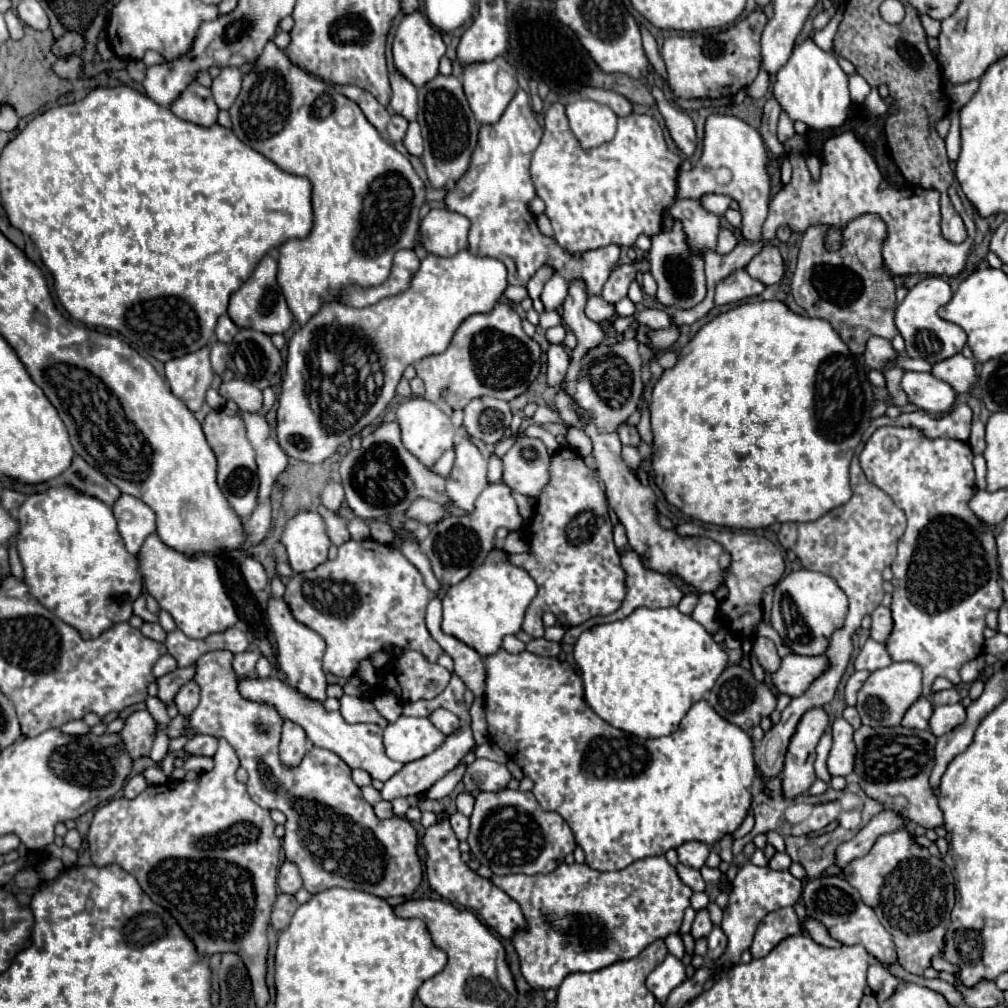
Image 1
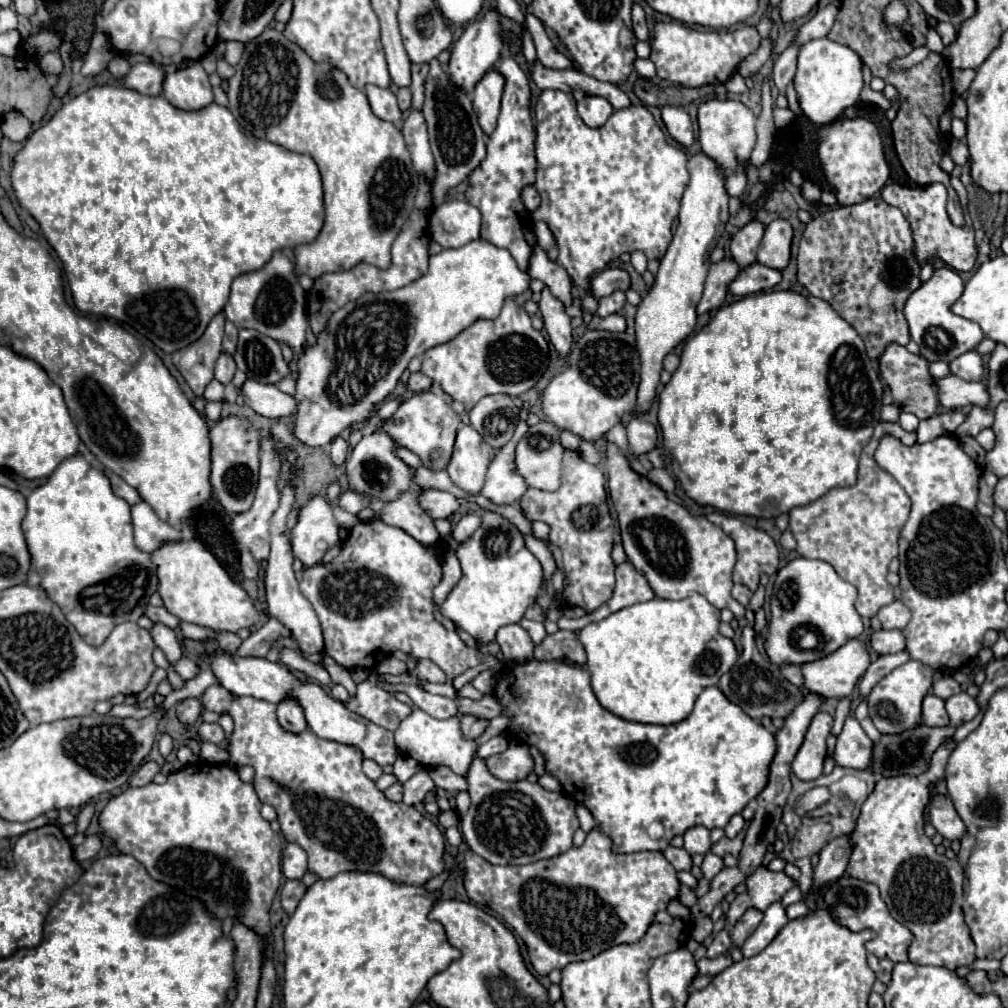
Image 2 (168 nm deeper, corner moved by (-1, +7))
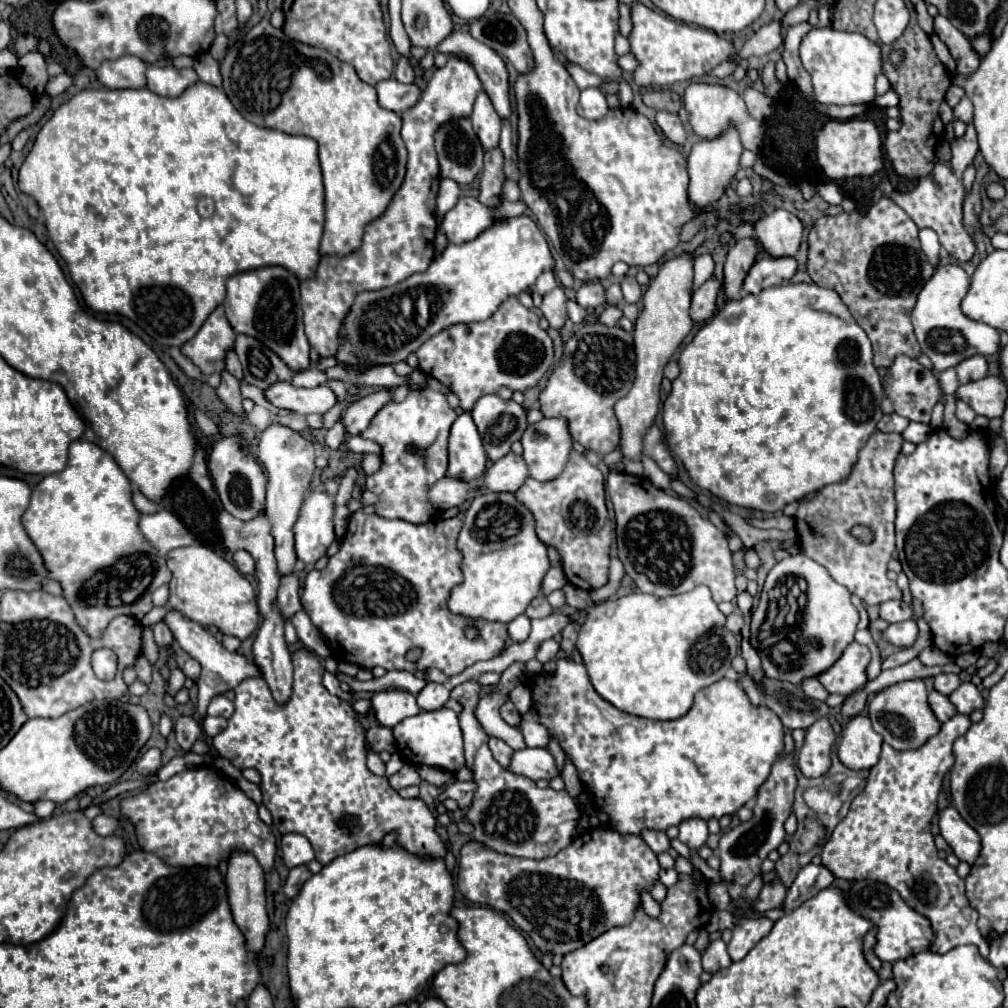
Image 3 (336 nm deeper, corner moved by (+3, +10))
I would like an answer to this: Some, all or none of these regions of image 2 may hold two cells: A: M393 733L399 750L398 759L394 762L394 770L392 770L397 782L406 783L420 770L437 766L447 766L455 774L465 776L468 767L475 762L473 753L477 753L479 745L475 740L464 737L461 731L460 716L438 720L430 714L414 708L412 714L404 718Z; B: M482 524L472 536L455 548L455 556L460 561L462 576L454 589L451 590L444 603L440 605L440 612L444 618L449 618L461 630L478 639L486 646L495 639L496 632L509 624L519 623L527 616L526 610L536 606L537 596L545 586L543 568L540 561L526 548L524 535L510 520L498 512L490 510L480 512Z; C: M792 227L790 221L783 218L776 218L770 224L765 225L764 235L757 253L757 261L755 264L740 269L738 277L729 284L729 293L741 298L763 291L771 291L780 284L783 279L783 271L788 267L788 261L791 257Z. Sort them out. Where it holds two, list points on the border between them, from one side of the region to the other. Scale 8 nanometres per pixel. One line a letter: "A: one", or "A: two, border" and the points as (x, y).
A: two, border (399, 755), (412, 757), (425, 768)
B: one
C: two, border (756, 261), (769, 266), (782, 271)

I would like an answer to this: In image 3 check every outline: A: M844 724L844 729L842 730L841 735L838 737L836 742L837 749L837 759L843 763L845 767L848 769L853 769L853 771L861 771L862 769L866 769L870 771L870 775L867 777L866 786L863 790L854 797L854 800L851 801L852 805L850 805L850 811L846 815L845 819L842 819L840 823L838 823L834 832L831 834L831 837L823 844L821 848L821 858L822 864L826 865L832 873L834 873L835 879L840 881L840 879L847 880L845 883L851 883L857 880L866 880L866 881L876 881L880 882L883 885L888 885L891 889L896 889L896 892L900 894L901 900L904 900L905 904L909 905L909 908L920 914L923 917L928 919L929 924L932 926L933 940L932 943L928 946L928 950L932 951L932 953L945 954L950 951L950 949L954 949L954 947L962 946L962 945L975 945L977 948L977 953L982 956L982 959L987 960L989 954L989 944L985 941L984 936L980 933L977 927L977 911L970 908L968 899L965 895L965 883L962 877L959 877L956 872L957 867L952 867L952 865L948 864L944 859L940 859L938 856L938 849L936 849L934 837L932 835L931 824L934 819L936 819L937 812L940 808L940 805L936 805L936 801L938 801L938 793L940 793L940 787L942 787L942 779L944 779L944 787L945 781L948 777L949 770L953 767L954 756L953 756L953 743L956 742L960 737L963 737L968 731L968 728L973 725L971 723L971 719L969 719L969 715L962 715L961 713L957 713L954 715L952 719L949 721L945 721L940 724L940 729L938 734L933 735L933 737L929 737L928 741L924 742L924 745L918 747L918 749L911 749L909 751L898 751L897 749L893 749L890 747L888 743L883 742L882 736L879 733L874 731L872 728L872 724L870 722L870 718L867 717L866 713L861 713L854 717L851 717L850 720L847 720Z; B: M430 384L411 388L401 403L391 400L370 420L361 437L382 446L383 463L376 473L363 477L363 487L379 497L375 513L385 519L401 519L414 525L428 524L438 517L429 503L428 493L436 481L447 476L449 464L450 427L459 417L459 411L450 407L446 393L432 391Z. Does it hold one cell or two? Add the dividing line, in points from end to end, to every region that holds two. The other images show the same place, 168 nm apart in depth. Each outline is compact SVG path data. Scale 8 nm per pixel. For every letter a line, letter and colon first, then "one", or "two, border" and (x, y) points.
A: two, border (883, 742), (880, 746), (877, 761), (868, 769)
B: one

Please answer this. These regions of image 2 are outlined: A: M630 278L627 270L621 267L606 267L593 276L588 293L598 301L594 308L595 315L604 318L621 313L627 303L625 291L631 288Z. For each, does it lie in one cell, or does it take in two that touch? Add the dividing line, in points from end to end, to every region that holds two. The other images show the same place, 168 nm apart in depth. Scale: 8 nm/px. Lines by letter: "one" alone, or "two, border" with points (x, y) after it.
A: two, border (624, 291), (616, 289), (598, 301)

